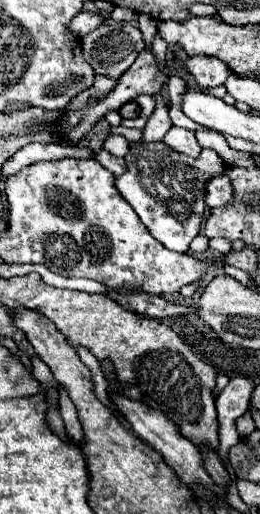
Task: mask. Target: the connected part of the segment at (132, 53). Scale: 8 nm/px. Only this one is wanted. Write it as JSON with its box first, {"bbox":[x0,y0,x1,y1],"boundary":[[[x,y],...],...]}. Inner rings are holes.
{"bbox":[81,24,145,78],"boundary":[[[103,24],[83,36],[81,44],[95,74],[109,78],[121,76],[145,48],[141,30],[131,24]]]}

